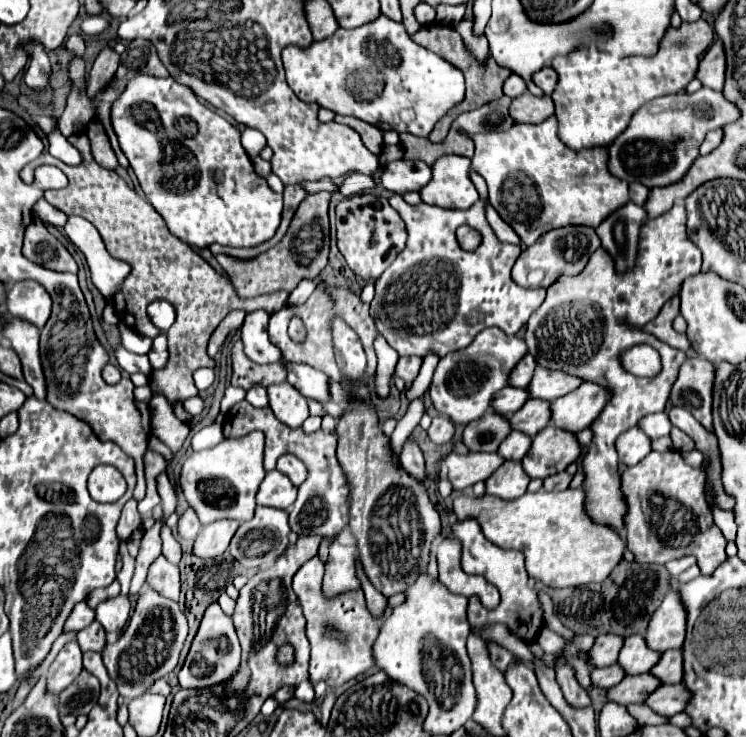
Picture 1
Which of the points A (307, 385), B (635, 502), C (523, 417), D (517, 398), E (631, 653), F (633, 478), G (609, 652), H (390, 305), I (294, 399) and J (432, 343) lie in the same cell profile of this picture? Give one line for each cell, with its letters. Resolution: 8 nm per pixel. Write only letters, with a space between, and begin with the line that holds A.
A
B F
C
D
E
G
H J
I

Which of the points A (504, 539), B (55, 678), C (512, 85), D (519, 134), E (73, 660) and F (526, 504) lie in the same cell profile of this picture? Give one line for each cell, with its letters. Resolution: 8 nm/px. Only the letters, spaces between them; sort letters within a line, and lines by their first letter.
A F
B E
C
D

